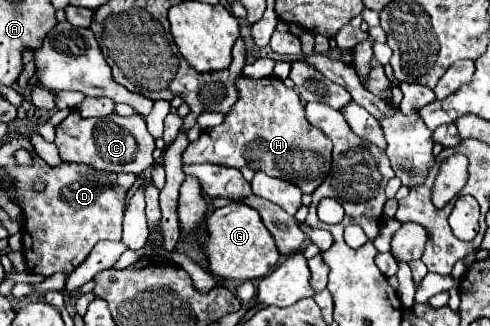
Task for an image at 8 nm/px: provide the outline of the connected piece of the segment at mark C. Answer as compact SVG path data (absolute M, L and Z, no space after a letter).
M72 110L58 126L56 126L56 140L54 144L60 150L60 156L66 162L84 162L96 170L106 170L106 172L128 172L128 174L142 174L144 170L148 170L154 164L152 152L154 152L154 138L150 136L150 132L146 130L146 122L142 116L132 114L128 118L124 116L102 116L102 118L82 118L78 110Z

